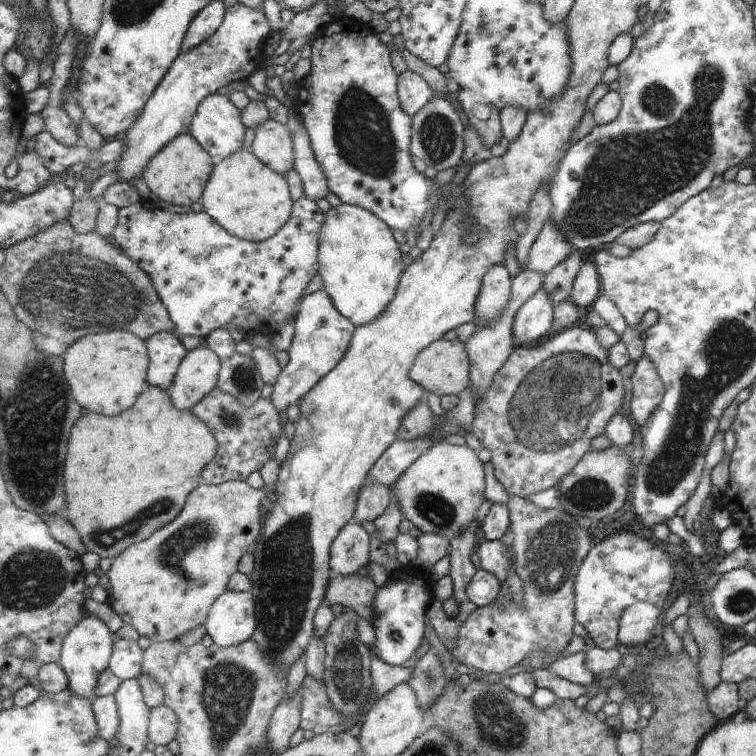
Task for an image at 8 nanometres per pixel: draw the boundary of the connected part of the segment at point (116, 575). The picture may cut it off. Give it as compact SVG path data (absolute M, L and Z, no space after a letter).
M246 481L201 485L191 495L183 514L175 522L115 558L108 572L113 584L108 606L151 642L178 641L188 630L205 626L215 603L230 590L231 579L239 572L246 552L250 552L248 548L263 534L262 500L266 496L268 494L264 489L256 489Z

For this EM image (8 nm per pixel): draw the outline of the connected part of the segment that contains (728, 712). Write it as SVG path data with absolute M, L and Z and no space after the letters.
M722 681L712 691L706 691L709 711L720 722L726 721L736 714L742 714L742 710L747 706L746 703L740 701L737 691L738 683L725 681Z

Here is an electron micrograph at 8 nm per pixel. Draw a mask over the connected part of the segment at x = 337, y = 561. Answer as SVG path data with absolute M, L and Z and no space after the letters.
M354 521L349 523L332 546L331 566L334 574L340 576L358 574L371 562L370 544L372 538L368 530L360 523Z

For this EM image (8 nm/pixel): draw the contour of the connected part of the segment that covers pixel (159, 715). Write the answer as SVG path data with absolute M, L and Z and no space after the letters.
M163 705L153 710L150 740L156 746L169 747L179 738L180 730L180 716L170 706Z

